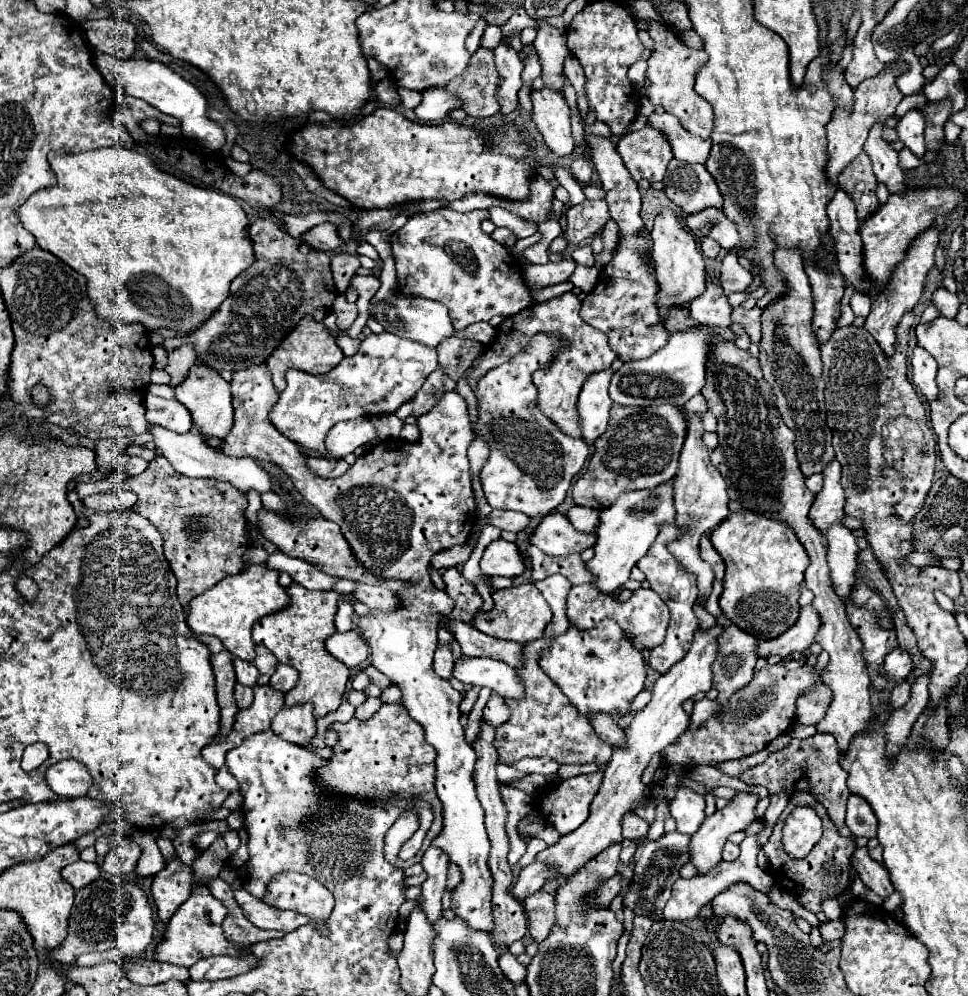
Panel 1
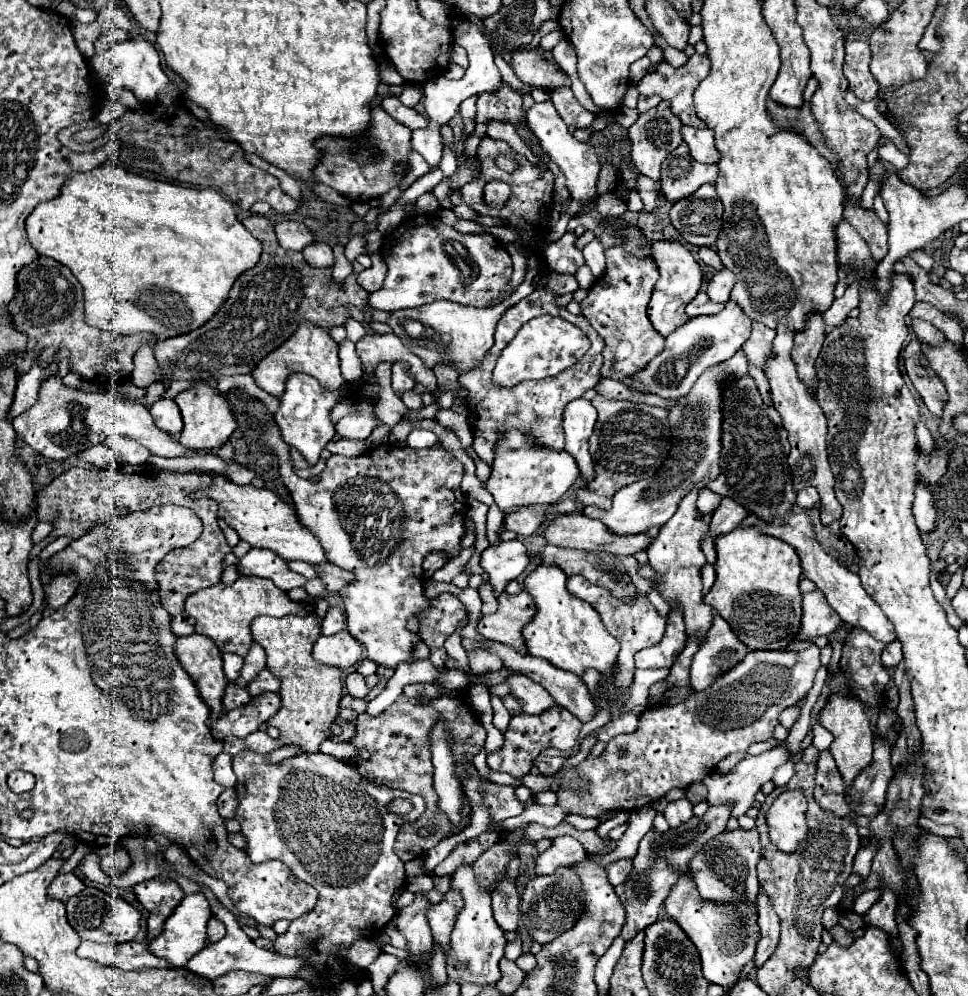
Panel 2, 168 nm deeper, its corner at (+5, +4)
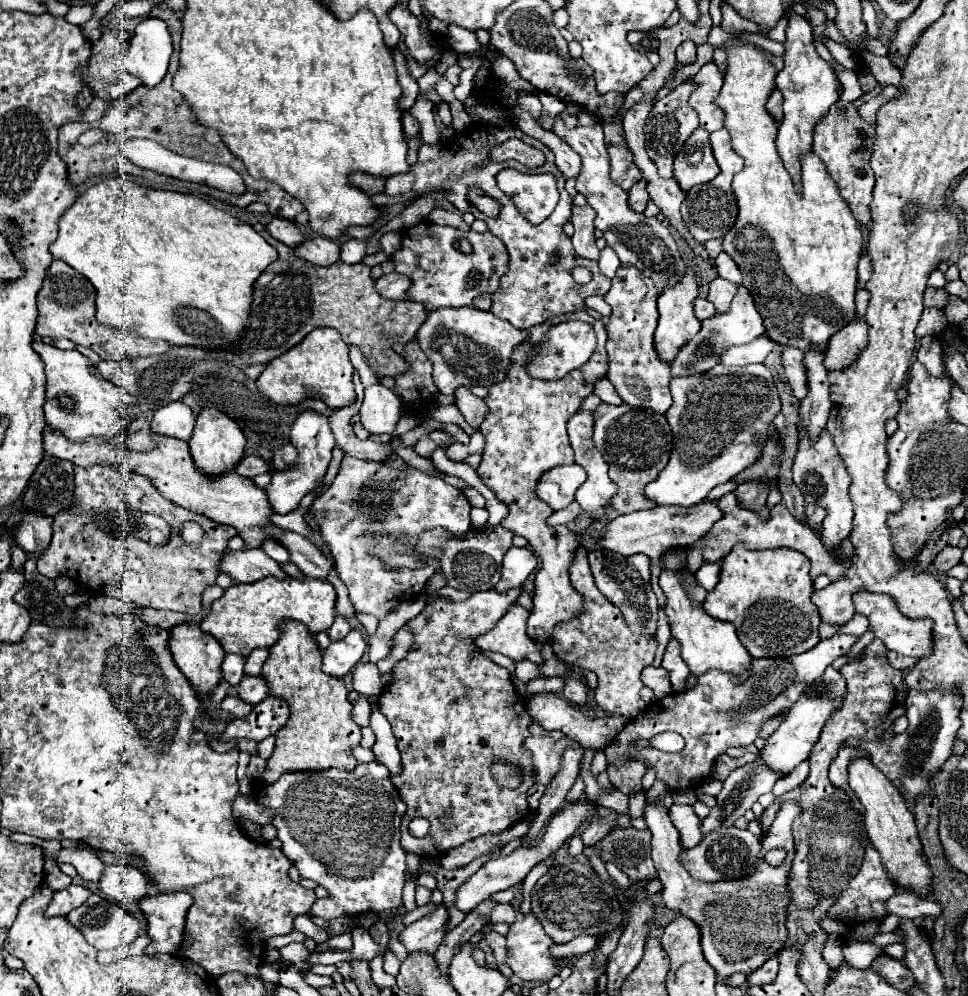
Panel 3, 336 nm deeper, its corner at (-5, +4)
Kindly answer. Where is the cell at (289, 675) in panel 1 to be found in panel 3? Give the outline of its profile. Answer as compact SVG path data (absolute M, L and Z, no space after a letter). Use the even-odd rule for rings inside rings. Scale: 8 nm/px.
M244 675L244 681L240 681L238 685L238 695L244 697L244 701L248 701L250 705L256 705L268 697L268 685L262 677Z

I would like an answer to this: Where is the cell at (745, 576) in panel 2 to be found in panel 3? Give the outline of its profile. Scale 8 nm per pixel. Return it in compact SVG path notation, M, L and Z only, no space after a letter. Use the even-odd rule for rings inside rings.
M738 543L722 559L720 581L702 607L714 619L732 623L738 639L754 659L786 659L804 653L820 641L820 615L810 601L814 587L808 571L810 561L802 553L792 549L748 551Z

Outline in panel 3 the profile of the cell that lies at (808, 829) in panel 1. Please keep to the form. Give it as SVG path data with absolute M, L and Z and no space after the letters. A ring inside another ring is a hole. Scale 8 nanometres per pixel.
M788 801L780 807L772 827L762 839L760 861L756 861L756 873L752 877L742 877L742 881L716 881L704 883L690 877L690 873L680 865L678 857L678 831L668 817L668 809L662 803L646 803L644 821L652 833L652 859L658 869L658 879L664 885L662 897L666 907L692 919L702 933L702 949L706 961L722 977L734 973L750 975L770 957L774 957L786 943L786 911L788 911L788 873L794 859L794 839L792 823L800 815L800 805ZM774 847L784 847L788 851L786 863L782 867L770 867L764 863L766 851Z

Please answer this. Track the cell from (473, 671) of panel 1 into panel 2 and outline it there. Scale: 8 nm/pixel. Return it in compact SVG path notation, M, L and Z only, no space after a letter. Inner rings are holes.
M510 673L504 681L510 685L510 695L518 699L524 713L538 715L554 705L554 699L550 697L550 693L546 693L542 685L538 685L536 681L532 681L522 673Z

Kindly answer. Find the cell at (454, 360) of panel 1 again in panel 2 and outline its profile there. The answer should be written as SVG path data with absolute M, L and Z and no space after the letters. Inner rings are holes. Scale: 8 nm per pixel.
M436 365L434 367L434 375L438 379L438 387L444 389L444 391L450 391L450 389L460 389L460 383L458 383L458 373L454 367L450 365Z

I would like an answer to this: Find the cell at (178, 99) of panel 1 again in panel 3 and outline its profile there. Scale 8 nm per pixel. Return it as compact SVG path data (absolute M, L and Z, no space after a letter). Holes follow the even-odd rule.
M148 17L140 21L124 55L124 69L140 77L144 85L154 87L166 75L172 55L172 37L162 19Z

